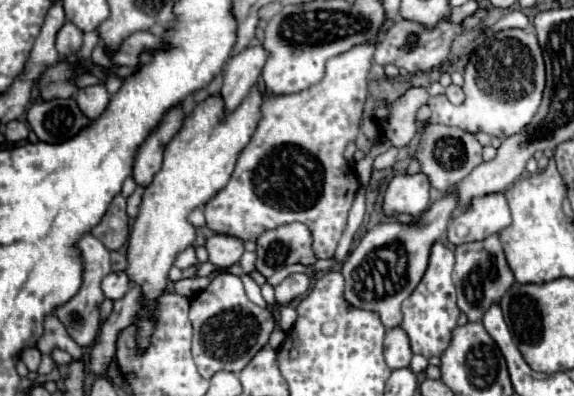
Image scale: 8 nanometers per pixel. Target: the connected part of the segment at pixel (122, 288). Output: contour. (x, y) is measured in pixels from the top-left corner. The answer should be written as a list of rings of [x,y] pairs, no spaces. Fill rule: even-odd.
[[[120,271],[120,273],[110,273],[110,275],[106,275],[106,277],[102,279],[102,291],[104,291],[104,295],[106,295],[108,299],[112,299],[112,301],[122,299],[122,297],[126,295],[128,287],[130,287],[130,279],[128,279],[128,275],[126,275],[124,271]]]

